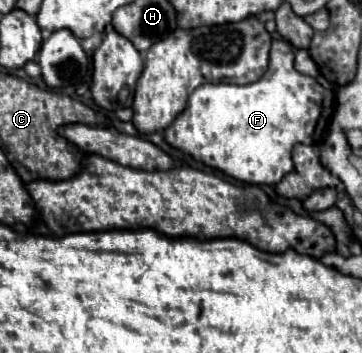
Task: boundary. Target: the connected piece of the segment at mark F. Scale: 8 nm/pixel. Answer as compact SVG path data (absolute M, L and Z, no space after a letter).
M275 39L269 53L267 73L249 85L229 85L229 83L205 83L199 85L191 95L187 109L165 129L165 141L171 147L191 155L195 161L205 163L207 167L219 169L229 177L253 183L253 185L275 185L289 171L293 171L291 149L297 143L313 143L311 127L325 127L325 109L333 107L333 91L317 83L317 79L301 75L293 67L293 47L285 39Z

